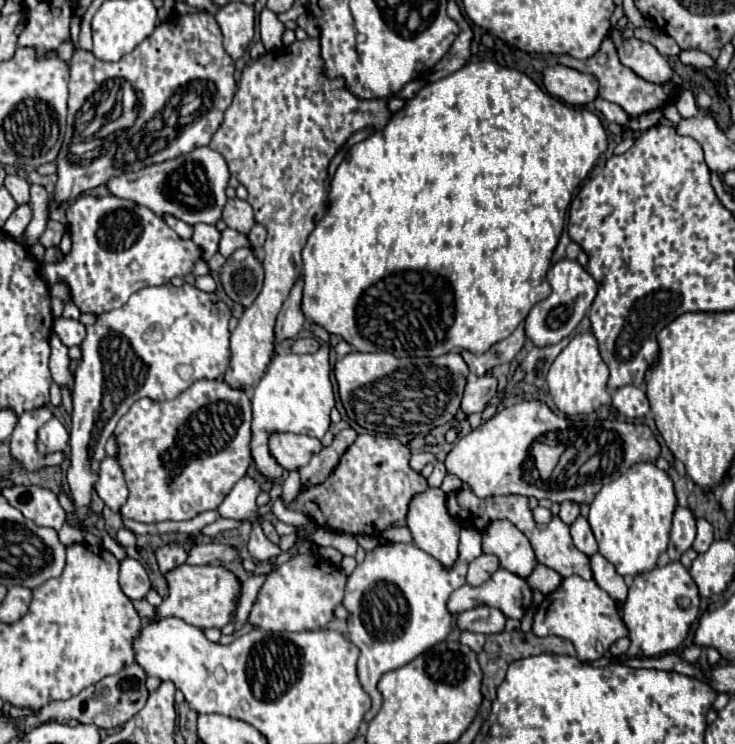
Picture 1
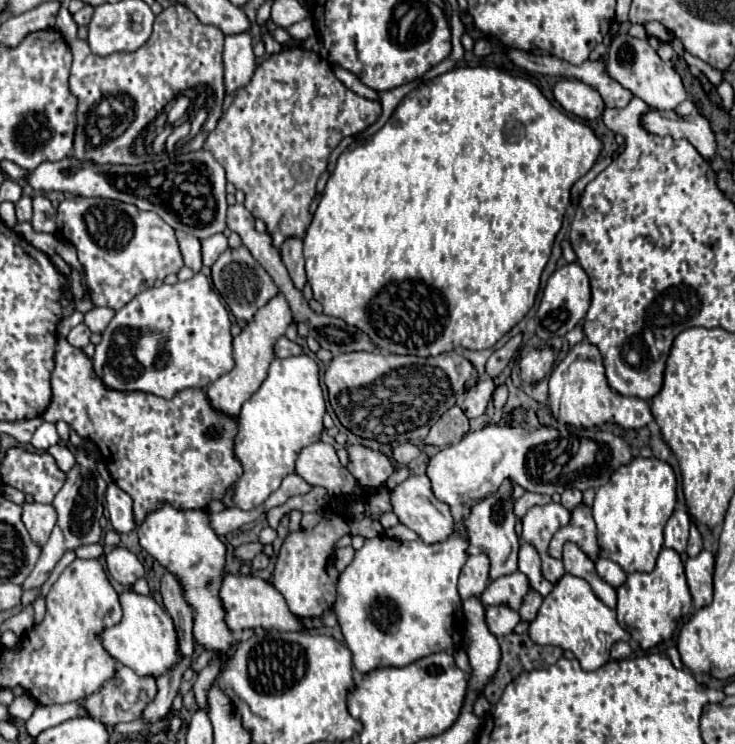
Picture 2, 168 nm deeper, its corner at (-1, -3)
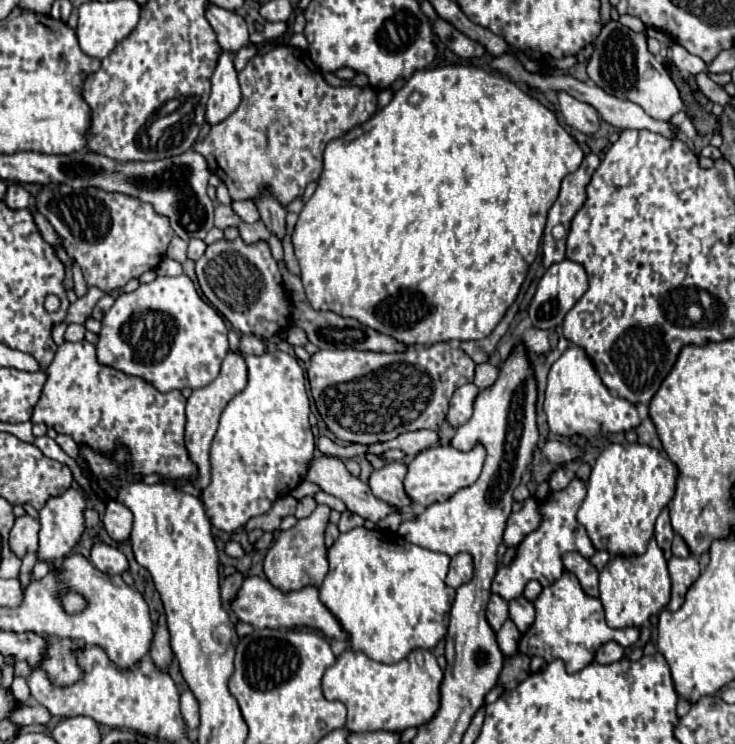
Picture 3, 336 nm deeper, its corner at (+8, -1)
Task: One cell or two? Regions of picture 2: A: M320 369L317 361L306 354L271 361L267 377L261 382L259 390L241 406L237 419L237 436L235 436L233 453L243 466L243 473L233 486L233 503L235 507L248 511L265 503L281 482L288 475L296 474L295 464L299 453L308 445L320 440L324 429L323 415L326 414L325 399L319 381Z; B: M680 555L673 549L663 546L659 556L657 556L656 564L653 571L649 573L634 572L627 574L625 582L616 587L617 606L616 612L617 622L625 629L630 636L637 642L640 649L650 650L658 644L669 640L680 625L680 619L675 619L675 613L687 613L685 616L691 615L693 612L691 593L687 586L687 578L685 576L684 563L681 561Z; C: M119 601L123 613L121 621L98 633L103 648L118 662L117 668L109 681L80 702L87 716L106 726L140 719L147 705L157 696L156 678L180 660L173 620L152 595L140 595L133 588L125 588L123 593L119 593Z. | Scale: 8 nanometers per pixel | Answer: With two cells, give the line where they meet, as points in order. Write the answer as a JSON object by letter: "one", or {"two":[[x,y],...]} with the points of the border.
{"A":"one","B":"one","C":{"two":[[118,664],[125,664],[138,674],[149,675],[155,678]]}}

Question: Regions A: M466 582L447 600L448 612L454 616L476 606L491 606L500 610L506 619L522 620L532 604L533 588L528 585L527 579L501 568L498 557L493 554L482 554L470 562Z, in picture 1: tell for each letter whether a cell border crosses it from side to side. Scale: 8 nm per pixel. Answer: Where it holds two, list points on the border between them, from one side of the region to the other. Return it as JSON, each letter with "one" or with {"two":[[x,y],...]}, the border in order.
{"A":{"two":[[500,567],[479,585],[467,584]]}}

